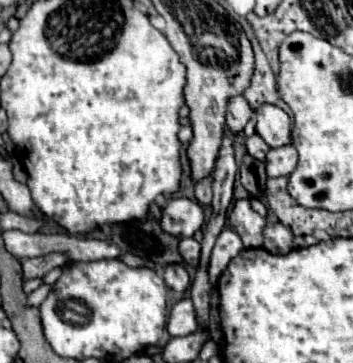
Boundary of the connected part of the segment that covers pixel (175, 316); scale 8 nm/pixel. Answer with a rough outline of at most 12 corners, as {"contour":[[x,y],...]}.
{"contour":[[192,300],[176,302],[168,334],[188,336],[198,328]]}

